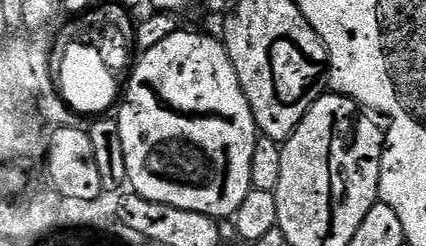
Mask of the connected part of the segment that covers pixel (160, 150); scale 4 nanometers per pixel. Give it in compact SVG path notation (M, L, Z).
M175 31L141 56L133 62L130 86L125 86L116 109L129 188L152 203L196 211L215 219L233 218L240 203L252 192L250 171L259 132L225 44L202 33Z

